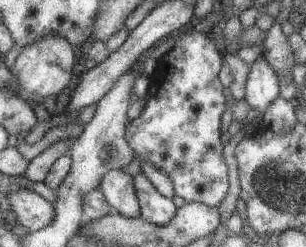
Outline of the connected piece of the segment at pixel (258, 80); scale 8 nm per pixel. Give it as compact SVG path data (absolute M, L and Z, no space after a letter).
M263 57L250 64L243 100L257 114L264 112L279 94L278 78Z

